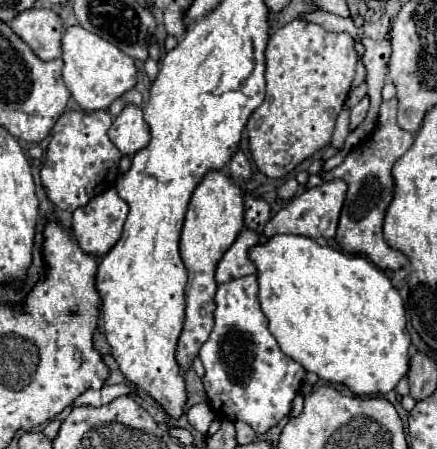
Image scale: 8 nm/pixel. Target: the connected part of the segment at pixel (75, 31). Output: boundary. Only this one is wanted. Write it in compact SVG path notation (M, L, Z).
M81 26L67 28L63 34L61 48L63 48L63 62L65 62L63 66L65 86L69 88L71 96L85 112L107 110L107 106L111 106L115 98L121 98L127 90L135 88L137 68L133 58L123 54L111 42L99 38L97 34L91 34Z

